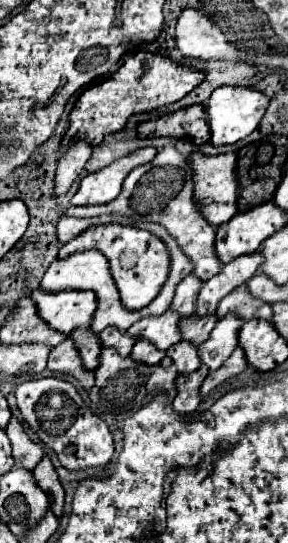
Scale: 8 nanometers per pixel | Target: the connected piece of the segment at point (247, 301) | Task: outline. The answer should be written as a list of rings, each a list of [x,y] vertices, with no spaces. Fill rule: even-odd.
[[[241,285],[235,291],[231,291],[227,297],[221,299],[217,307],[217,319],[223,319],[227,313],[235,313],[241,321],[251,321],[251,319],[271,319],[271,307],[255,297],[249,295],[247,287]]]

